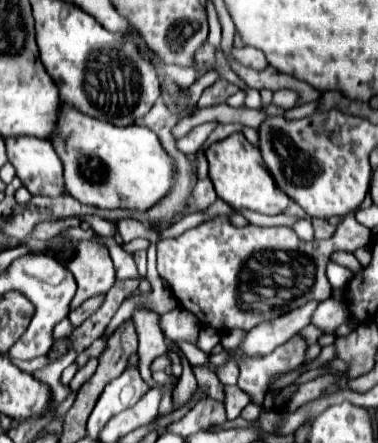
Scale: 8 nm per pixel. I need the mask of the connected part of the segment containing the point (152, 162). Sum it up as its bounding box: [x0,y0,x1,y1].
[49,104,173,210]

